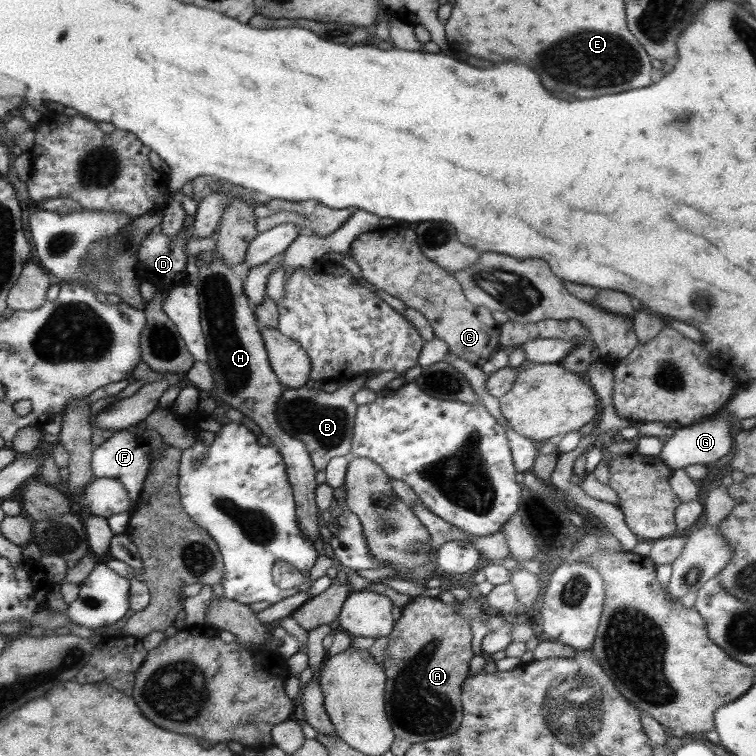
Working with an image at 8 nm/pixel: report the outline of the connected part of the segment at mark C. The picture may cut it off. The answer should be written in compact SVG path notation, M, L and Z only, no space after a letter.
M414 230L369 231L358 236L350 247L351 257L360 266L363 278L399 298L407 307L422 312L435 336L446 342L451 354L480 365L500 349L500 325L494 320L492 311L472 304L453 273L424 256Z

